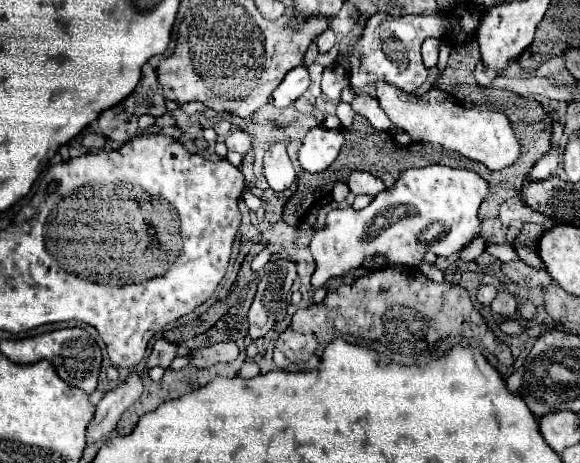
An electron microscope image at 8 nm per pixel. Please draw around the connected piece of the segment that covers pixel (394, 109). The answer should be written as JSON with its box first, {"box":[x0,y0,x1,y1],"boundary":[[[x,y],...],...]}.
{"box":[377,82,521,170],"boundary":[[[383,82],[377,86],[377,100],[387,114],[387,118],[401,130],[405,130],[413,142],[431,142],[441,144],[447,150],[459,152],[461,156],[485,164],[489,170],[503,170],[515,164],[521,156],[521,144],[513,134],[511,120],[503,112],[495,110],[473,110],[463,108],[455,102],[453,96],[441,90],[429,90],[421,96],[403,92],[395,86]]]}

